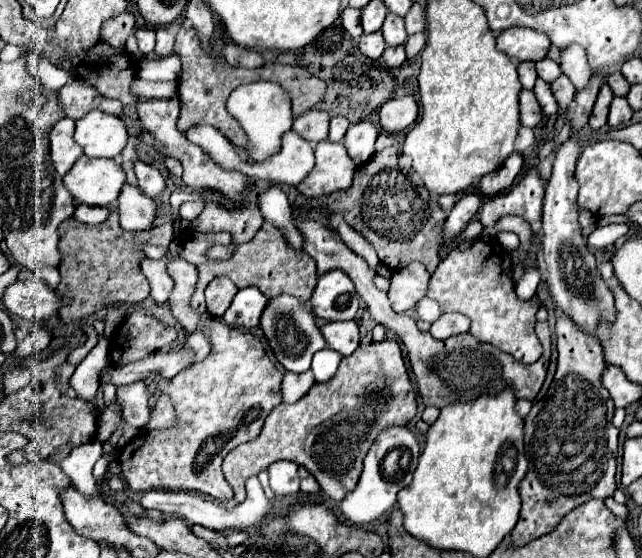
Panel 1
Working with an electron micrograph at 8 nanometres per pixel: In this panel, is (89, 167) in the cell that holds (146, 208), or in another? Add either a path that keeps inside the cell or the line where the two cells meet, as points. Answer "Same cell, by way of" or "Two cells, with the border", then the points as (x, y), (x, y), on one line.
Two cells, with the border (115, 204), (116, 200), (118, 199), (118, 196), (120, 195), (120, 192), (122, 191), (123, 185), (126, 185), (127, 183)

